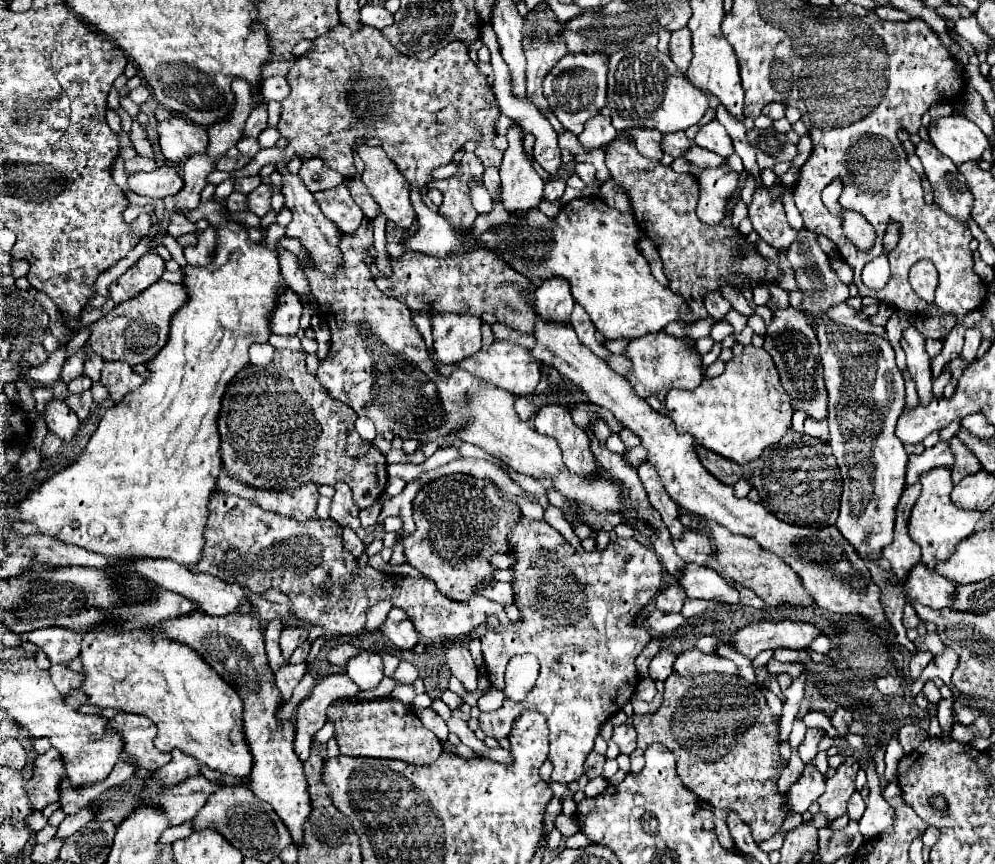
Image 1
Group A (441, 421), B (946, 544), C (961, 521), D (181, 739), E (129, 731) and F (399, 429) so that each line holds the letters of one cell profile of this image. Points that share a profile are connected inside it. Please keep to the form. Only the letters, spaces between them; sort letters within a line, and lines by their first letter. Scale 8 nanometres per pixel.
A F
B C
D
E

